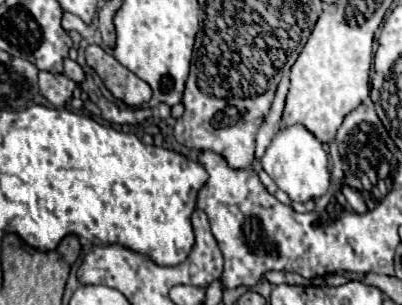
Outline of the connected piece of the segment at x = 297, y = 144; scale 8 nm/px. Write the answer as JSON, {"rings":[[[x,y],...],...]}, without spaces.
{"rings":[[[301,124],[283,126],[275,132],[271,144],[261,158],[263,170],[273,178],[273,182],[289,194],[295,202],[317,200],[329,188],[329,168],[327,168],[327,152],[323,144]]]}

